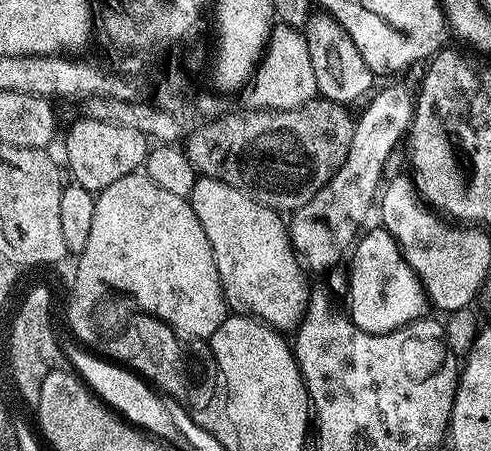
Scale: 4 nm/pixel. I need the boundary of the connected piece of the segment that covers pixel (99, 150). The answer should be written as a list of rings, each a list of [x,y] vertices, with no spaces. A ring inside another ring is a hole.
[[[78,120],[66,136],[66,164],[74,175],[71,176],[73,183],[95,194],[112,186],[112,182],[120,182],[120,178],[139,171],[145,165],[147,151],[147,136],[113,120]]]

